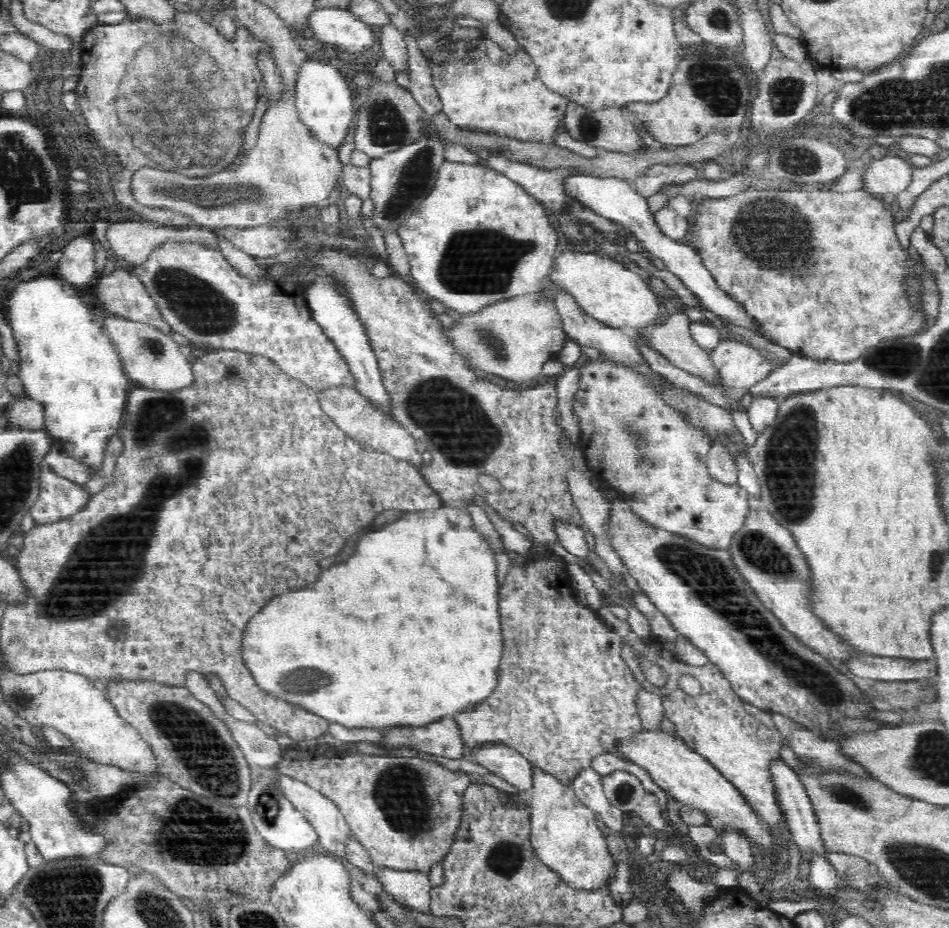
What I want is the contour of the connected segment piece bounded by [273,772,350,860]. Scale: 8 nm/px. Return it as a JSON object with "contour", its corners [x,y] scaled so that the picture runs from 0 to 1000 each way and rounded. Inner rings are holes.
{"contour":[[[291,832],[288,836],[289,848],[293,850],[293,855],[297,856],[297,859],[306,864],[306,867],[310,869],[310,872],[312,872],[315,877],[318,877],[333,891],[340,914],[352,918],[357,927],[360,927],[362,918],[365,918],[362,907],[365,907],[365,902],[369,899],[369,893],[366,891],[364,883],[352,867],[352,864],[342,860],[337,853],[325,848],[322,844],[303,836],[303,834]]]}

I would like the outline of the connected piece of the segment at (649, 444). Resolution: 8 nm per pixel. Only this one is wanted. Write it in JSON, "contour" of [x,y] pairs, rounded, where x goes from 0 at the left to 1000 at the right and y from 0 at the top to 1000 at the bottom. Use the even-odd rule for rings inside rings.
{"contour":[[[625,387],[624,390],[615,392],[609,398],[608,417],[601,431],[601,445],[610,461],[610,476],[608,483],[616,497],[616,504],[625,513],[635,518],[638,523],[649,531],[661,544],[662,547],[675,558],[683,567],[699,571],[700,574],[709,575],[711,579],[722,580],[732,587],[746,593],[766,593],[770,585],[771,577],[784,565],[788,546],[789,532],[778,522],[766,523],[752,515],[746,506],[744,494],[746,491],[751,474],[749,468],[743,461],[731,458],[727,455],[727,447],[721,441],[714,441],[710,433],[705,433],[701,421],[705,419],[706,412],[702,411],[688,400],[678,400],[670,393],[663,390],[649,390],[647,387]]]}

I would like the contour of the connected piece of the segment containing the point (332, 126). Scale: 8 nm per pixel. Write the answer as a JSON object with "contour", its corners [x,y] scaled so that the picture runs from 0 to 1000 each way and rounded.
{"contour":[[[330,64],[322,67],[314,86],[311,109],[315,130],[325,139],[329,151],[344,159],[358,162],[369,147],[375,117],[367,86],[358,81],[353,69],[342,69]]]}

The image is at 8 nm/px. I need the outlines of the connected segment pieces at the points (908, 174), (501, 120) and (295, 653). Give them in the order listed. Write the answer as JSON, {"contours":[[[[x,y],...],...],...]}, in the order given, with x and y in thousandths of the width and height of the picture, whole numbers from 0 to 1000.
{"contours":[[[[948,165],[915,172],[910,189],[910,205],[922,211],[948,209],[960,197],[963,179]]],[[[470,39],[449,67],[467,123],[474,131],[505,143],[567,154],[583,153],[589,144],[600,108],[573,93],[552,51],[533,56],[516,40],[476,43]]],[[[466,545],[459,550],[431,553],[414,566],[395,569],[379,582],[375,597],[362,608],[350,610],[339,622],[322,634],[289,643],[257,676],[252,692],[252,708],[270,741],[282,752],[319,765],[347,780],[358,780],[367,787],[448,786],[466,774],[496,765],[516,750],[521,741],[522,722],[531,700],[524,638],[523,602],[510,581],[501,573],[495,553]]]]}

